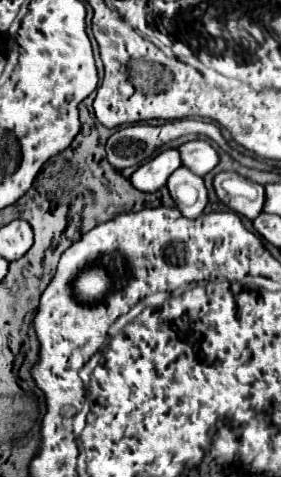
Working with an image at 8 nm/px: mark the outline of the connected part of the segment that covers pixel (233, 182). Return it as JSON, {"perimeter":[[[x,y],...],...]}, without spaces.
{"perimeter":[[[234,171],[216,173],[212,185],[214,185],[218,199],[234,213],[238,213],[250,221],[262,213],[262,205],[264,205],[264,187],[262,185],[248,181],[246,177],[238,175]]]}

